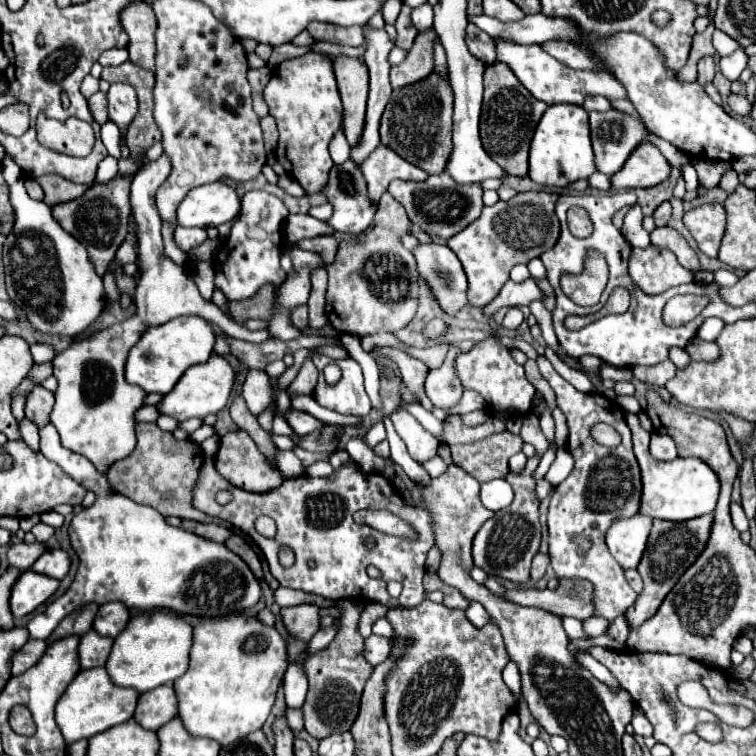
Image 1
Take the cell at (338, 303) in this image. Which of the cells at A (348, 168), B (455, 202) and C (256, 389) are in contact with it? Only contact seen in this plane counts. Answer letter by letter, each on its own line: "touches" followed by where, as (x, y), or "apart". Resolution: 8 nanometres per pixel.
A: touches (364, 230)
B: touches (401, 204)
C: apart

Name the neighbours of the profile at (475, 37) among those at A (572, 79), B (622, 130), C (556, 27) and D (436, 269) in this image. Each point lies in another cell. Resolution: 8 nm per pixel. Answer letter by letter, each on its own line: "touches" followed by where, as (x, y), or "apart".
A: touches (495, 50)
B: apart
C: touches (482, 30)
D: apart

